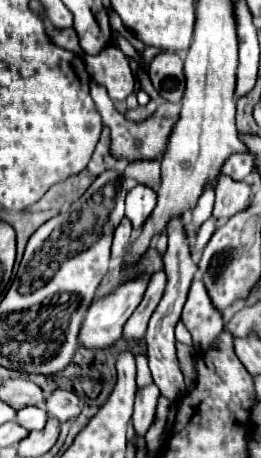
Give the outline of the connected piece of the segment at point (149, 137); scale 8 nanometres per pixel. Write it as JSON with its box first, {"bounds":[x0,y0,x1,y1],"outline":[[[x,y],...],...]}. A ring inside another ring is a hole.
{"bounds":[90,80,180,162],"outline":[[[91,80],[90,95],[98,112],[100,112],[104,125],[110,128],[110,132],[112,132],[112,154],[116,158],[122,158],[126,162],[130,162],[130,160],[152,160],[152,158],[158,158],[166,150],[166,140],[168,140],[168,134],[170,134],[170,130],[174,128],[174,124],[178,120],[180,104],[172,104],[172,102],[160,104],[158,110],[148,120],[130,122],[130,120],[124,118],[124,114],[120,114],[116,110],[113,100],[109,97],[103,85]]]}

